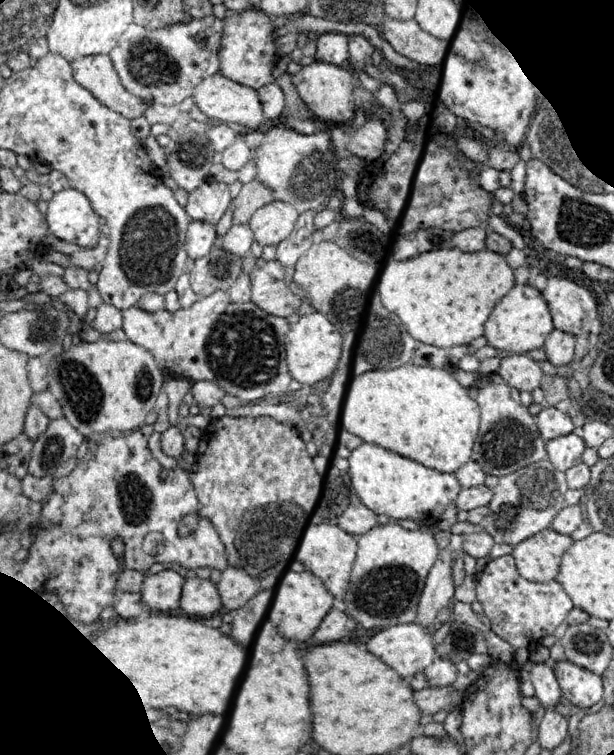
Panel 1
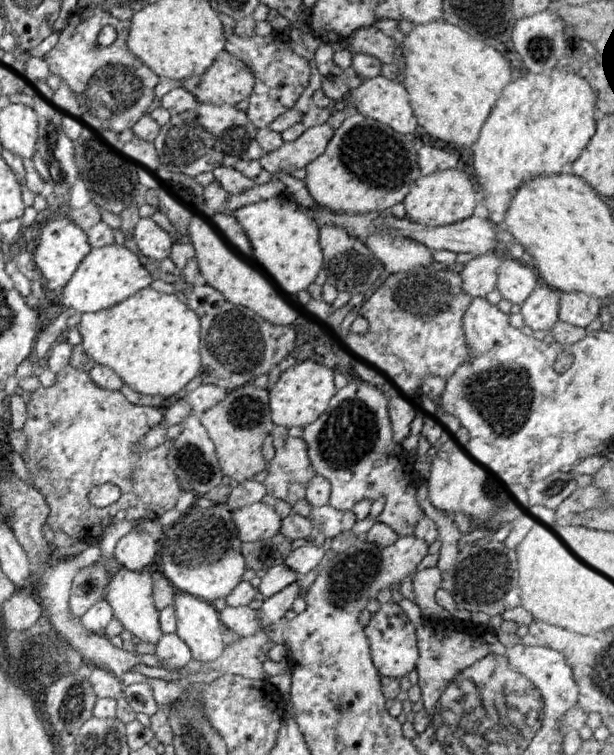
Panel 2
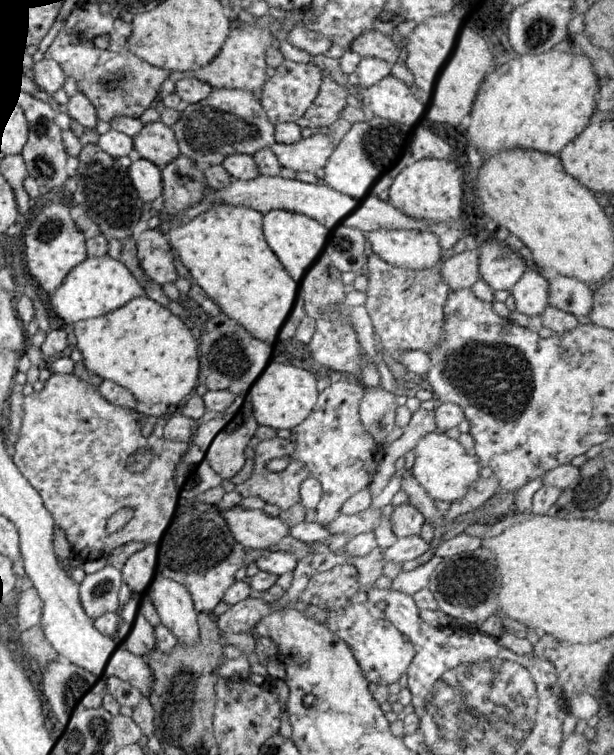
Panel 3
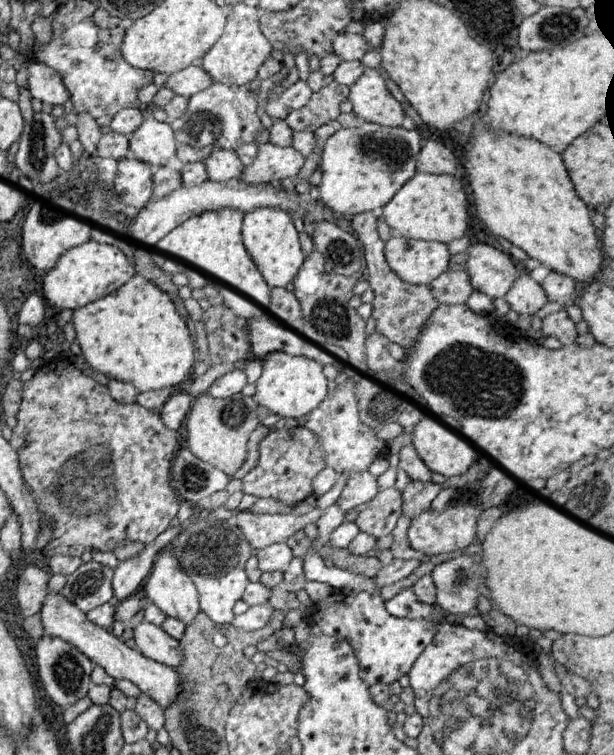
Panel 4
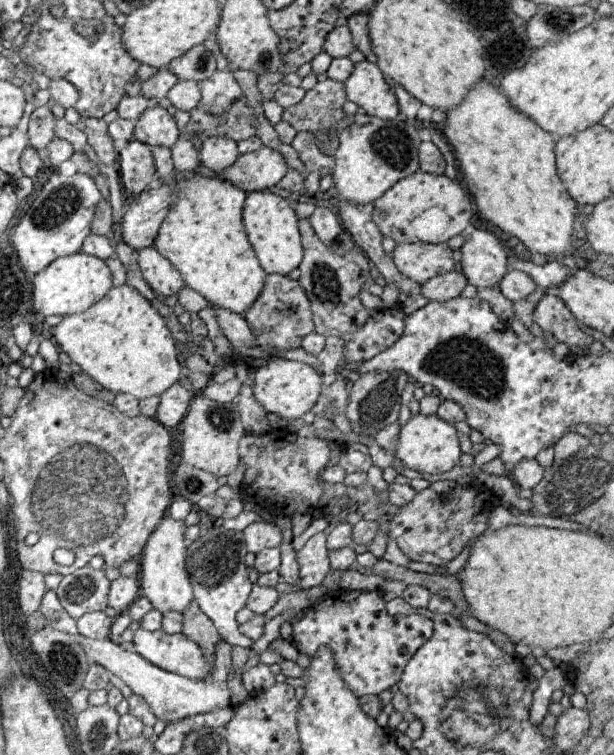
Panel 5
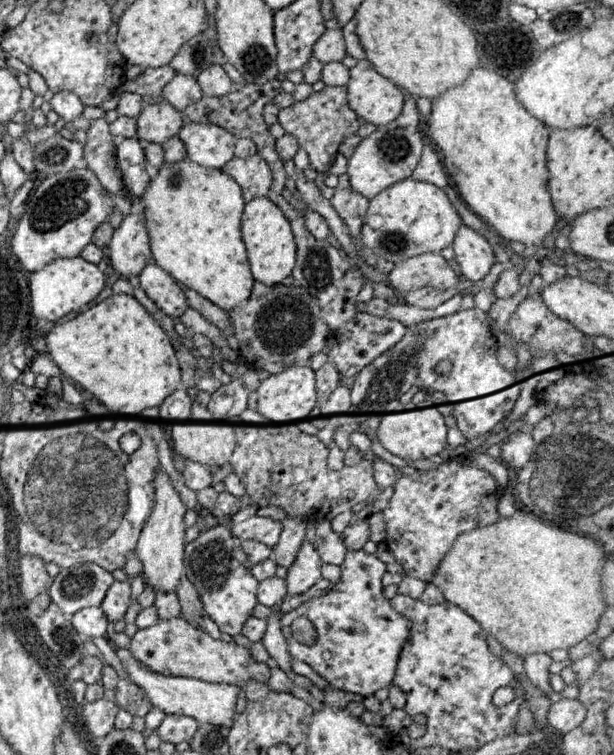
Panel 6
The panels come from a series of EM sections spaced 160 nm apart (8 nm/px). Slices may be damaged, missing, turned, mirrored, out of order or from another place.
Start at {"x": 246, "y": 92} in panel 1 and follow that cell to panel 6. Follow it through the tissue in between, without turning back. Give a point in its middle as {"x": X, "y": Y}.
{"x": 161, "y": 548}

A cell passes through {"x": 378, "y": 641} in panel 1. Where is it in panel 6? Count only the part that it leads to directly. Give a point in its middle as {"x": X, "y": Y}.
{"x": 377, "y": 100}

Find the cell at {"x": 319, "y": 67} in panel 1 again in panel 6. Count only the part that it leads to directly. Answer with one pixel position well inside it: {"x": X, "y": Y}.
{"x": 175, "y": 648}

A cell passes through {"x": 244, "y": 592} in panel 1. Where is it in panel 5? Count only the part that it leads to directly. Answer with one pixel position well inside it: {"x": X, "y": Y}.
{"x": 444, "y": 287}

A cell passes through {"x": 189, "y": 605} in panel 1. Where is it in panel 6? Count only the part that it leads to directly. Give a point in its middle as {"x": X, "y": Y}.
{"x": 475, "y": 254}

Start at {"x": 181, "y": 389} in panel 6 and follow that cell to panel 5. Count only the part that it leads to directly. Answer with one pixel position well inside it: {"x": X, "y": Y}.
{"x": 174, "y": 403}

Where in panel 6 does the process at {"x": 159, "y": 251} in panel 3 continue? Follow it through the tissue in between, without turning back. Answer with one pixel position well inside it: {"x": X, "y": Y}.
{"x": 166, "y": 292}

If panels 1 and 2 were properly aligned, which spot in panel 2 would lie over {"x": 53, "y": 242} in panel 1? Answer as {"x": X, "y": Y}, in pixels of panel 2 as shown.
{"x": 431, "y": 640}

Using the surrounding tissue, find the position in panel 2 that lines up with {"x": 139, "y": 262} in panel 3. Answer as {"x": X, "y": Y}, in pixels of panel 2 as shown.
{"x": 143, "y": 249}

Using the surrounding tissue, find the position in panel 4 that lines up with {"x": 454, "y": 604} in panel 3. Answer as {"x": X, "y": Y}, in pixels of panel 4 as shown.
{"x": 462, "y": 598}

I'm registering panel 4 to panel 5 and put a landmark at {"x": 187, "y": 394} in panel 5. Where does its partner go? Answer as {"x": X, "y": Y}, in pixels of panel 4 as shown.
{"x": 191, "y": 386}

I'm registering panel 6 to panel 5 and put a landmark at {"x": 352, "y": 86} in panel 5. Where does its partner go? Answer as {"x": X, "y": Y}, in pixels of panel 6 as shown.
{"x": 352, "y": 89}

